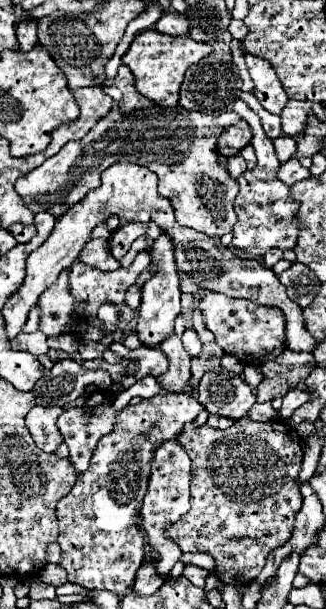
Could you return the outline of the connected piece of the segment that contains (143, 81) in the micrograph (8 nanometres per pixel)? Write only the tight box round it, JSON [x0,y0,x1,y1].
[123,29,211,107]

